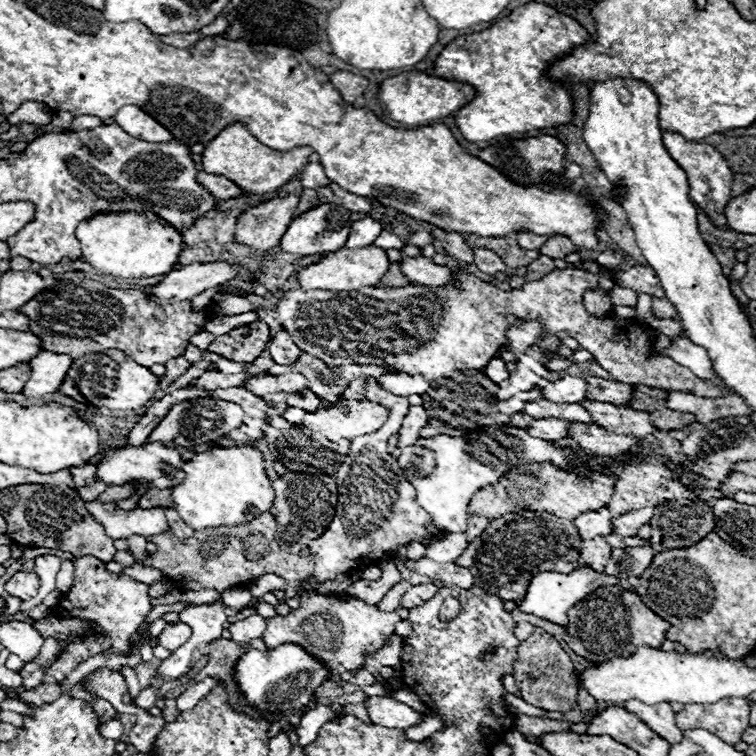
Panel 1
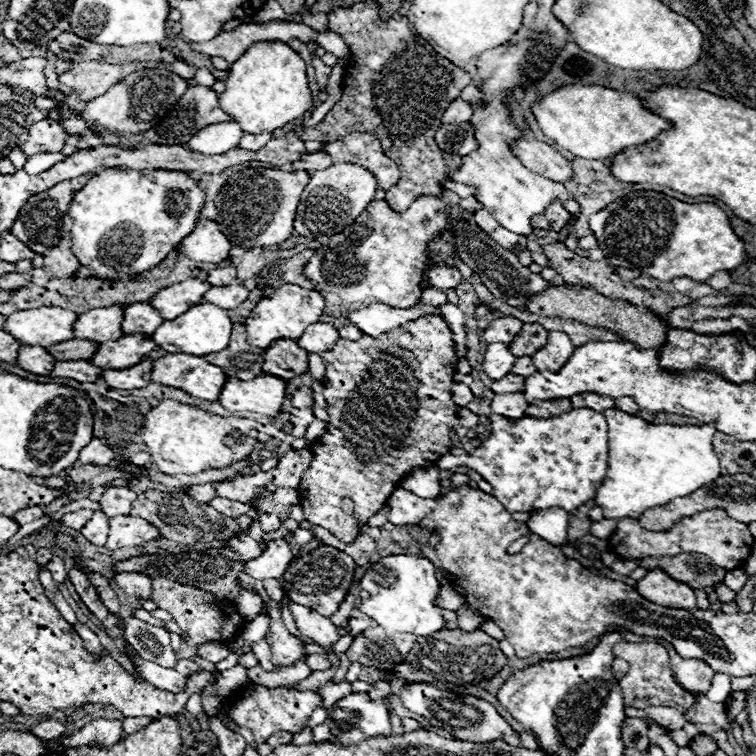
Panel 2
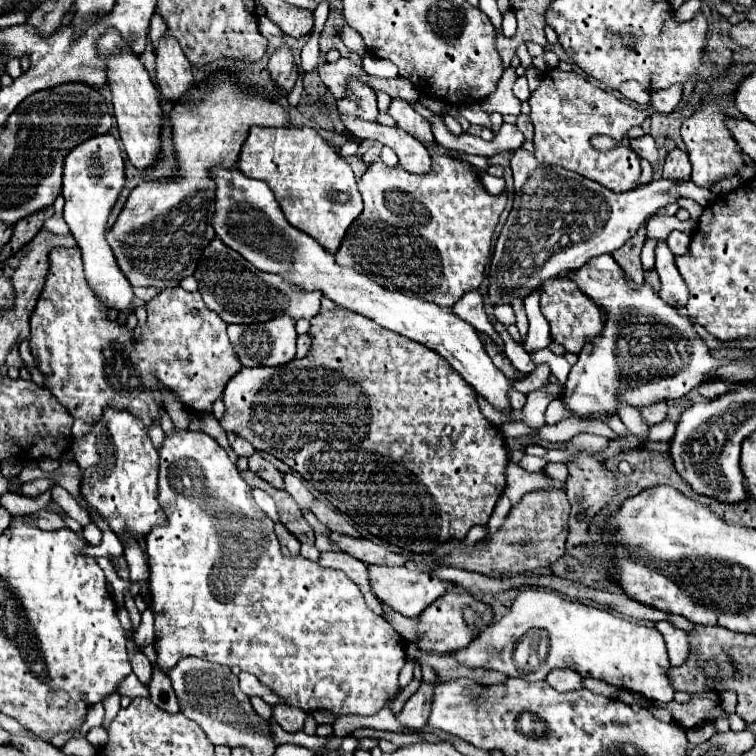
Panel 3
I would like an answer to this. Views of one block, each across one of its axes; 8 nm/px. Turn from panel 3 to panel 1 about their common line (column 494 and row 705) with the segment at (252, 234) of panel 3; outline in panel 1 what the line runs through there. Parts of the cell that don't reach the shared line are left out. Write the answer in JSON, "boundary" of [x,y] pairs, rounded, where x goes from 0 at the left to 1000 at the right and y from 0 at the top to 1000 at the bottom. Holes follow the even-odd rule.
{"boundary":[[[492,921],[484,926],[487,947],[495,958],[511,960],[511,963],[526,963],[537,966],[542,960],[550,960],[558,955],[558,944],[545,939],[542,934],[513,923],[513,921]]]}

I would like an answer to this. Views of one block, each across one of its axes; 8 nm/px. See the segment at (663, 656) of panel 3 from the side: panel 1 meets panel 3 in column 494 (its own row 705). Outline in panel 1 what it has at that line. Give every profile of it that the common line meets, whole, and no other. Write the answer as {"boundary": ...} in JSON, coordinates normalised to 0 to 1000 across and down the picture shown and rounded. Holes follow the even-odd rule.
{"boundary":[[[831,926],[823,929],[823,934],[841,944],[860,966],[865,966],[873,976],[884,979],[886,984],[894,984],[902,979],[902,966],[894,960],[892,955],[892,939],[884,929],[873,929],[873,931],[852,931],[852,929],[841,929],[841,926]]]}

